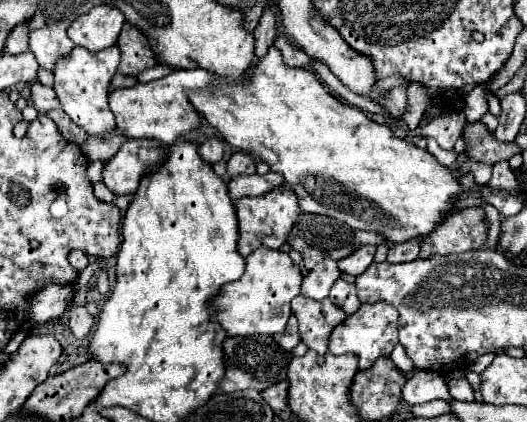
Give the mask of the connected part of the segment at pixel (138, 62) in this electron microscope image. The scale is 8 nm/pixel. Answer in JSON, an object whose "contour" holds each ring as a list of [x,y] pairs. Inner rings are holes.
{"contour":[[[125,24],[119,38],[121,38],[119,40],[121,42],[121,46],[119,46],[121,64],[117,70],[121,74],[137,76],[145,68],[157,66],[157,58],[153,58],[153,50],[149,50],[147,38],[143,34],[137,34],[137,30],[133,30],[133,26]]]}

